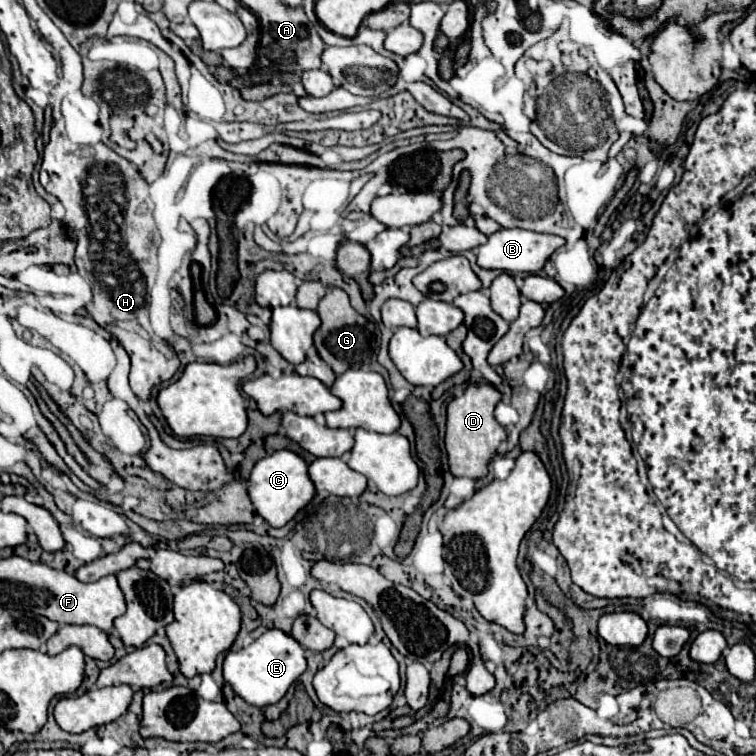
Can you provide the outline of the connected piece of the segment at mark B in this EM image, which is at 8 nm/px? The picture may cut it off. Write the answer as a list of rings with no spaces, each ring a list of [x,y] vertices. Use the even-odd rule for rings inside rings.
[[[500,229],[488,237],[486,245],[478,247],[476,255],[478,255],[478,265],[482,269],[498,269],[506,273],[516,273],[516,271],[538,273],[544,267],[546,259],[564,243],[566,241],[558,235],[544,235],[526,229]]]

